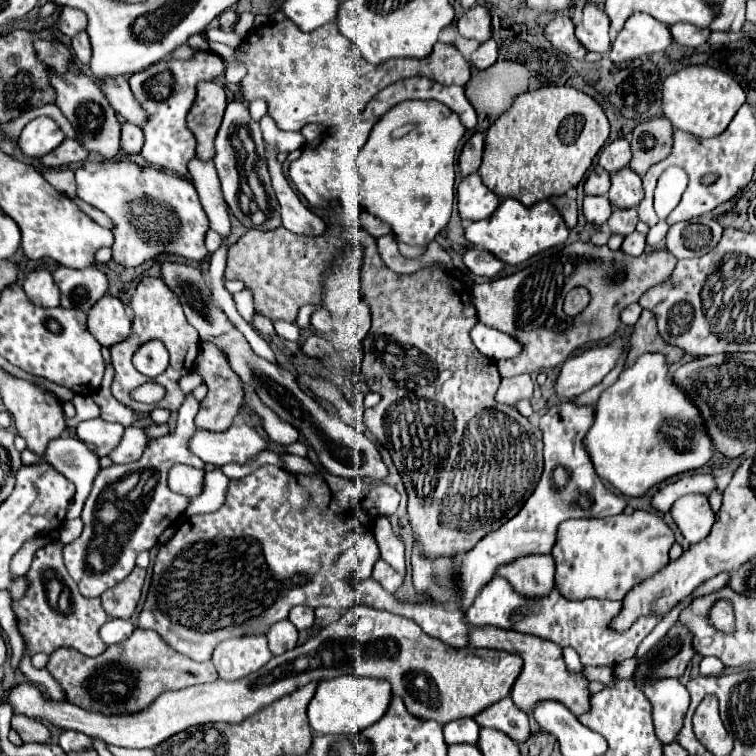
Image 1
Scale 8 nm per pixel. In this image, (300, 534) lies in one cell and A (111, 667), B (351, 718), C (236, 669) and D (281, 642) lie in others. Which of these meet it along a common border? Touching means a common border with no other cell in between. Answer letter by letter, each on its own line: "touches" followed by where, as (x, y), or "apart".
A: touches (172, 647)
B: apart
C: touches (233, 637)
D: touches (275, 623)

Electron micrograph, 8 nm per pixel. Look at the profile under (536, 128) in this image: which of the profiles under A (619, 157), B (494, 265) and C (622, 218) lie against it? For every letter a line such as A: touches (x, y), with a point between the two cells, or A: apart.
A: touches (602, 148)
B: apart
C: apart

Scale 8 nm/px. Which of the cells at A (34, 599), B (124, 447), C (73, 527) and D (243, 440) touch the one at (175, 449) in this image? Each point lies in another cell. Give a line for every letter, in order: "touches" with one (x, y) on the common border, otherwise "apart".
A: touches (73, 579)
B: touches (134, 460)
C: touches (79, 535)
D: touches (196, 455)

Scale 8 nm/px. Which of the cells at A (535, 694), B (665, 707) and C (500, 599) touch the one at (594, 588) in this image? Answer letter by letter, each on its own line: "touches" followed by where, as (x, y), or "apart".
A: apart
B: apart
C: touches (584, 599)

